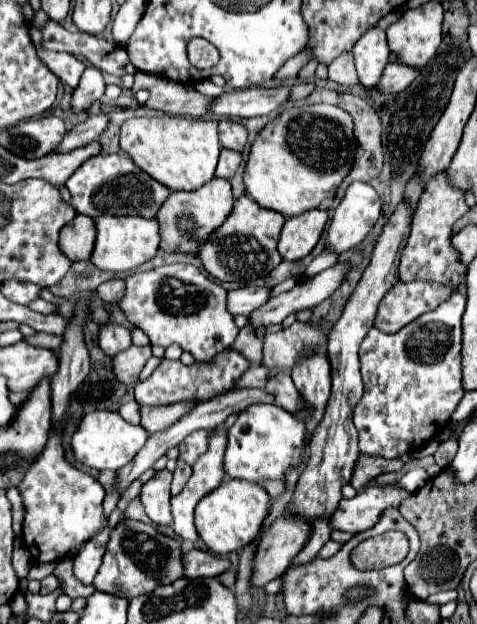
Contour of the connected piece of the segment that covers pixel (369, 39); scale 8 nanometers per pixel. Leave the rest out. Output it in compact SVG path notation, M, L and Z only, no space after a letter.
M379 27L367 29L353 45L353 57L361 85L371 89L381 79L381 73L389 63L389 47L385 31Z

